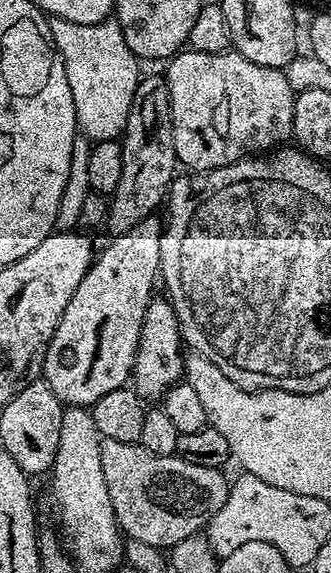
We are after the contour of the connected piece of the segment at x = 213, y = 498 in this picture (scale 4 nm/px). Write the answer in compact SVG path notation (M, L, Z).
M104 440L101 443L101 459L103 480L111 496L111 508L126 539L134 538L143 544L162 548L175 547L183 540L200 535L228 498L231 482L221 475L220 469L203 468L203 464L191 464L171 454L153 454L136 442Z

